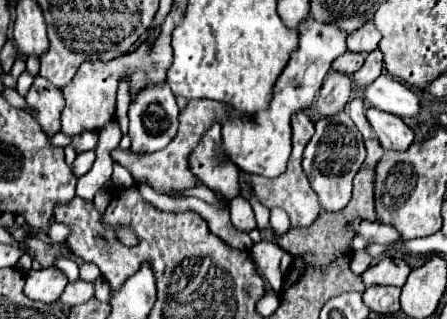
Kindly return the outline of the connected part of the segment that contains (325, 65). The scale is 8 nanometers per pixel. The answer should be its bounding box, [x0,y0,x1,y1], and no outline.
[222,19,346,177]

